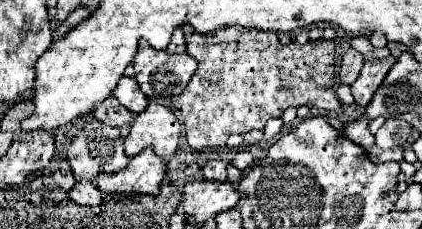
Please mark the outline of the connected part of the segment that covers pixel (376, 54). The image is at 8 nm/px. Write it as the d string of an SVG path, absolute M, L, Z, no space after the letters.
M359 35L359 37L353 37L351 41L351 47L357 49L365 59L383 59L383 57L389 57L389 49L383 47L383 49L375 49L369 39L365 35Z

